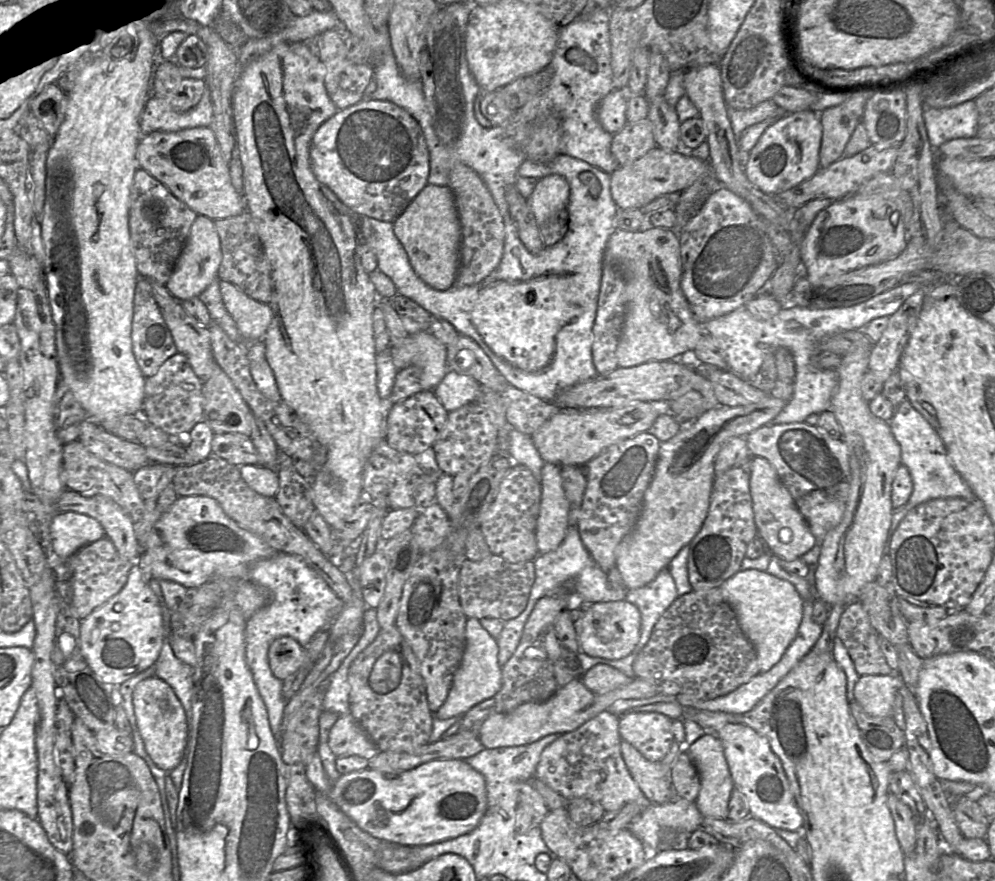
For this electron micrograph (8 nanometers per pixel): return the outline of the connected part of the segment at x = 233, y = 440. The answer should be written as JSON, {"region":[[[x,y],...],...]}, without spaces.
{"region":[[[240,433],[214,434],[211,453],[211,456],[223,458],[236,466],[261,465],[259,454],[251,437]]]}

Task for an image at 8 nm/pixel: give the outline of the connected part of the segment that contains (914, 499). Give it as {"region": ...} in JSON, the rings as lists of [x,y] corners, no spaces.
{"region":[[[908,400],[902,401],[890,420],[891,432],[901,448],[901,465],[908,468],[913,482],[913,491],[905,505],[894,510],[888,538],[882,558],[889,554],[892,535],[905,516],[920,504],[933,499],[962,498],[978,499],[966,481],[954,469],[945,445],[932,425],[917,411]]]}

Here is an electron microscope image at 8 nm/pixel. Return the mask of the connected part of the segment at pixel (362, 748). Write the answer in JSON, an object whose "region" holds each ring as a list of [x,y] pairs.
{"region":[[[350,713],[341,715],[334,723],[328,745],[336,757],[357,755],[370,760],[381,752]]]}

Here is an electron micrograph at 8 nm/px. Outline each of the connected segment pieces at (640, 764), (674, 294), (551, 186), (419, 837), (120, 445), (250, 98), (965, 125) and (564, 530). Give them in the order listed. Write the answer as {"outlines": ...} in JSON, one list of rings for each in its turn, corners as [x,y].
{"outlines":[[[[622,740],[621,753],[634,781],[651,804],[663,804],[673,797],[670,776],[661,762],[652,762]]],[[[653,226],[638,232],[616,229],[609,237],[604,256],[607,263],[619,267],[626,285],[625,320],[616,351],[618,367],[669,360],[675,355],[693,351],[701,338],[703,324],[694,317],[680,286],[682,264],[679,236],[673,230]]],[[[550,174],[538,179],[533,192],[527,198],[537,224],[541,226],[554,213],[566,208],[569,195],[570,186],[563,176]]],[[[316,751],[308,758],[305,773],[316,792],[326,793],[363,831],[406,846],[429,845],[466,834],[475,829],[487,808],[485,779],[463,759],[432,760],[395,774],[366,768],[341,775],[332,784]]],[[[89,420],[80,424],[78,440],[100,459],[131,472],[151,463],[138,441],[125,440]]],[[[315,40],[311,42],[284,42],[272,48],[266,54],[251,60],[242,69],[235,84],[232,96],[232,118],[236,146],[243,169],[244,201],[246,209],[255,222],[262,247],[269,261],[272,276],[272,297],[268,303],[273,310],[272,322],[263,337],[265,357],[273,370],[277,386],[283,400],[310,427],[318,442],[326,451],[326,460],[311,480],[312,500],[315,512],[319,513],[332,529],[341,529],[362,501],[362,478],[364,465],[374,448],[385,439],[386,419],[389,408],[394,404],[389,399],[383,400],[377,391],[376,348],[372,315],[380,298],[369,273],[364,270],[357,255],[359,244],[357,229],[352,215],[340,214],[333,203],[321,190],[321,184],[315,177],[310,158],[312,138],[318,128],[339,109],[330,99],[325,88],[326,69],[318,56]]],[[[973,100],[948,108],[932,108],[923,102],[923,118],[935,150],[953,139],[977,137],[978,110]]],[[[545,462],[539,482],[542,494],[536,525],[536,542],[539,553],[545,554],[557,549],[564,541],[571,527],[572,507],[563,489],[559,466]]]]}

